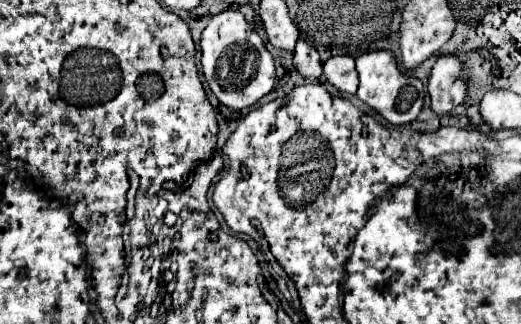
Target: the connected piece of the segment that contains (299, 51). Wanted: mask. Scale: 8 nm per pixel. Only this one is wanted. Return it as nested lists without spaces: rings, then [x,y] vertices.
[[[298,40],[294,50],[294,66],[304,78],[320,78],[322,76],[322,60],[318,50],[306,42]]]

